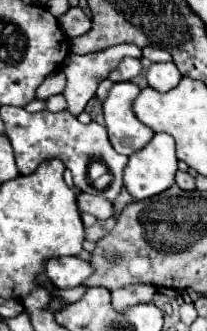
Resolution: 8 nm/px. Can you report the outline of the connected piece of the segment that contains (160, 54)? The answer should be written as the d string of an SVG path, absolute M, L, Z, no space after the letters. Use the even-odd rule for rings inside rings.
M145 47L143 49L143 57L147 57L149 61L157 63L157 61L171 61L171 53L165 49L153 49L153 47Z

